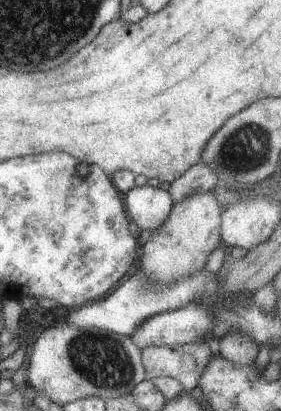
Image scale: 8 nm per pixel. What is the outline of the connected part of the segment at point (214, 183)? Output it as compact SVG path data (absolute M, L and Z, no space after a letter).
M199 161L182 174L180 178L171 182L168 192L172 196L173 204L176 204L190 194L214 190L220 185L219 181L220 178L216 176L216 172L206 162Z

